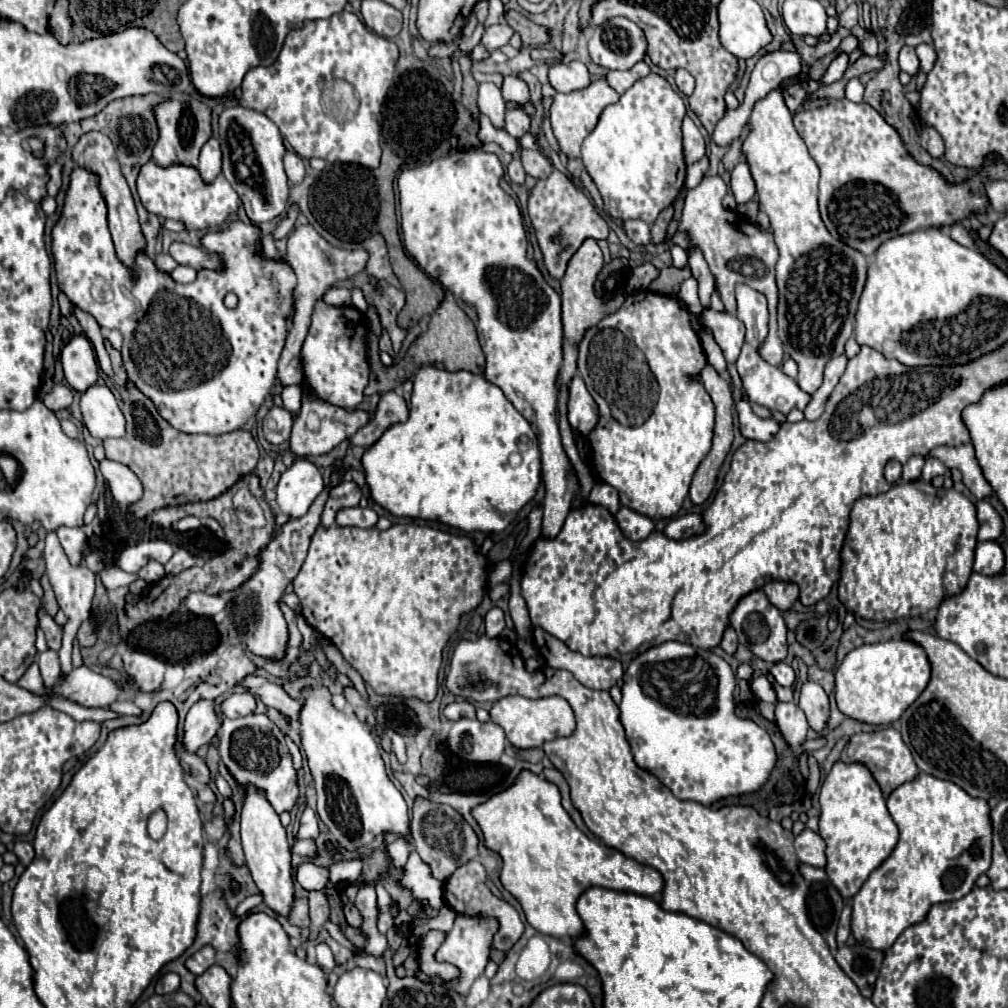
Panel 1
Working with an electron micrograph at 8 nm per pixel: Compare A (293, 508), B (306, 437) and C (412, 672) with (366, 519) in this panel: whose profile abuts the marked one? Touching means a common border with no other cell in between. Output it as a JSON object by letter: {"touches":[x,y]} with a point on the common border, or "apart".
{"A":"apart","B":"apart","C":{"touches":[354,526]}}

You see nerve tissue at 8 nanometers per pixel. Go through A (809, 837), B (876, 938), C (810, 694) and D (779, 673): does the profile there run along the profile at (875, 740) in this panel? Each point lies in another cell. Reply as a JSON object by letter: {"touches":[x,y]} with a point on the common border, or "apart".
{"A":"apart","B":{"touches":[901,784]},"C":"apart","D":"apart"}

